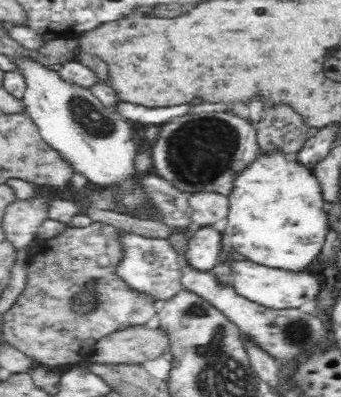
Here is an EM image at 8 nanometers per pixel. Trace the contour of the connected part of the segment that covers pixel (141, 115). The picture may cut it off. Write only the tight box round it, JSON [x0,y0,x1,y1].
[113,101,190,125]

